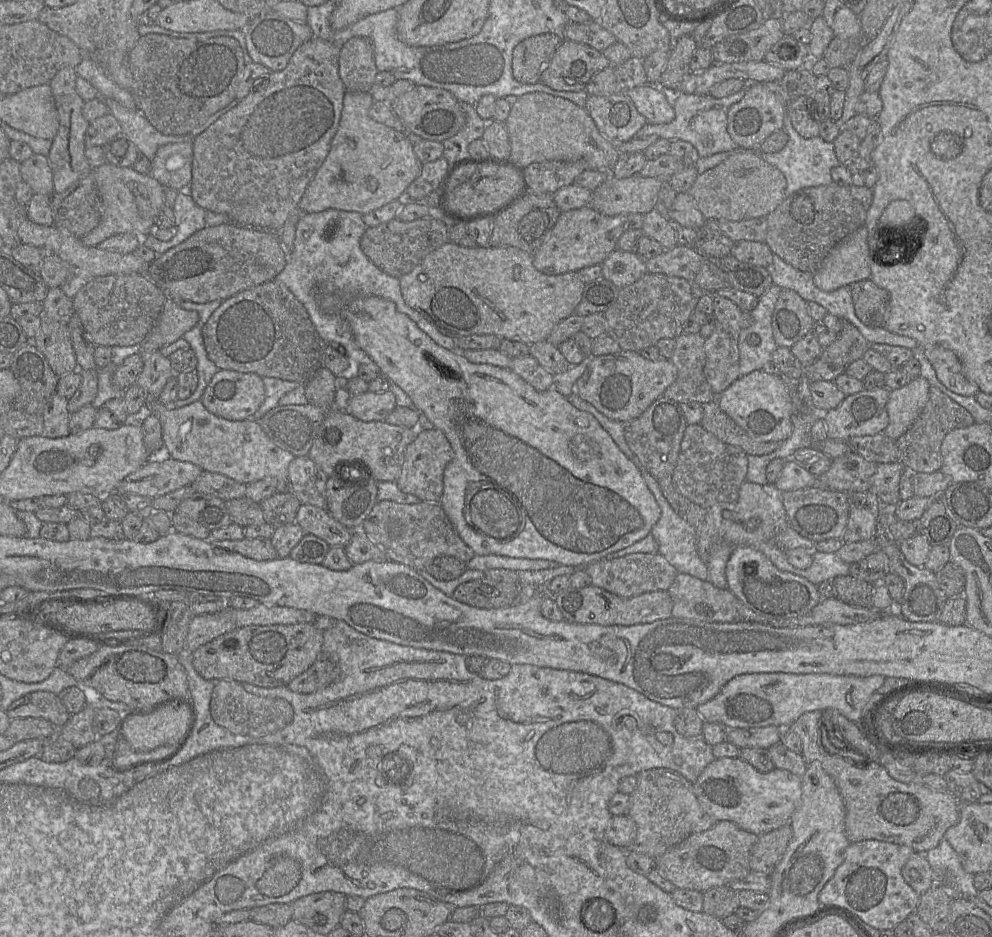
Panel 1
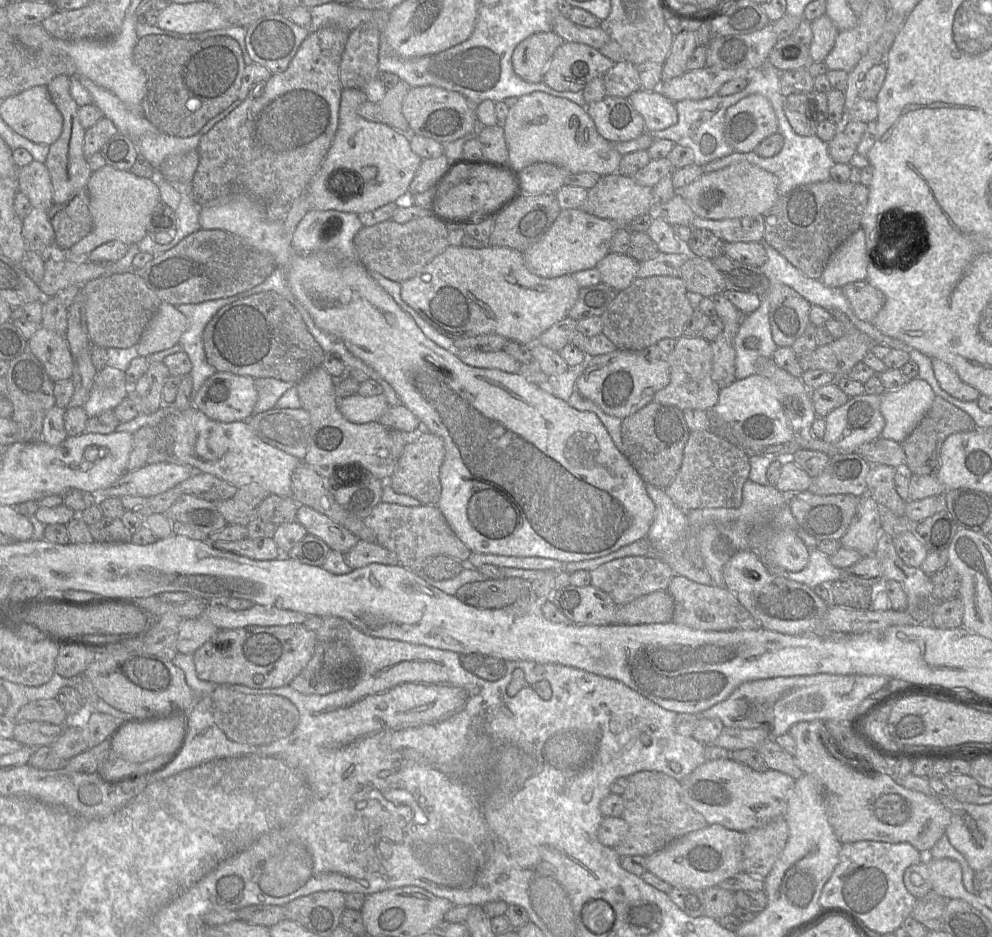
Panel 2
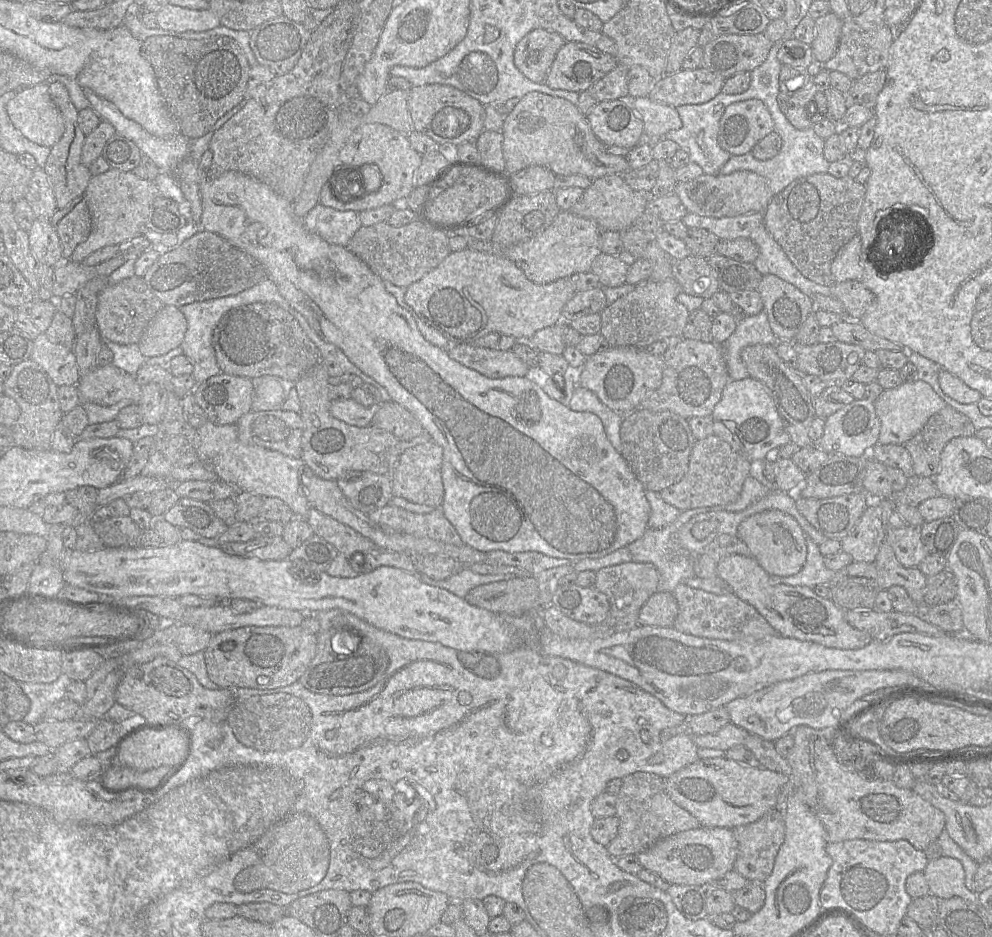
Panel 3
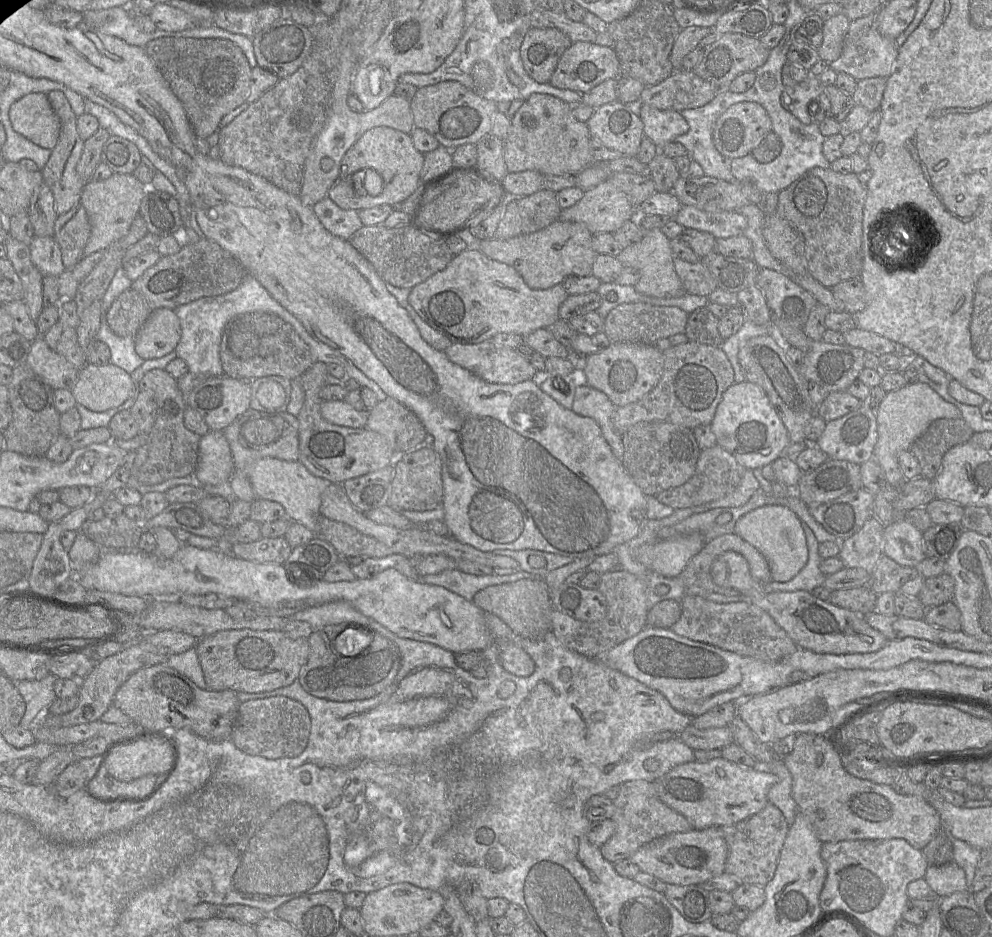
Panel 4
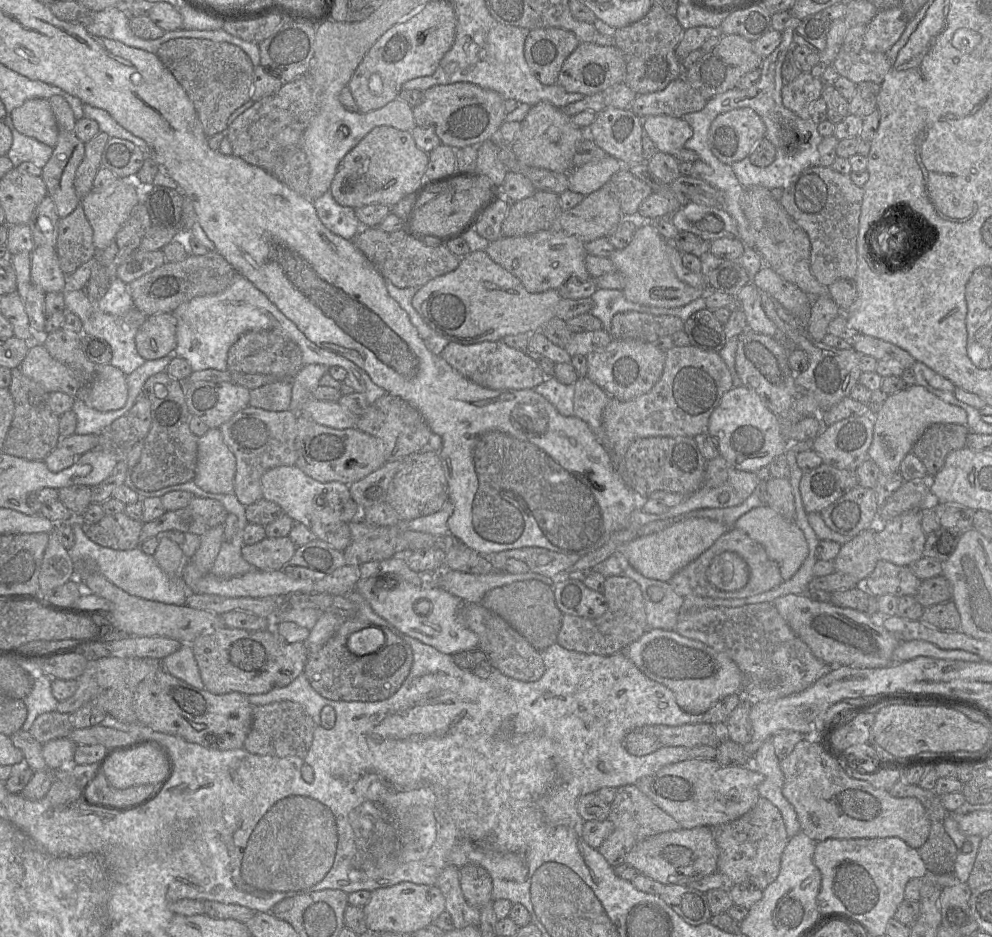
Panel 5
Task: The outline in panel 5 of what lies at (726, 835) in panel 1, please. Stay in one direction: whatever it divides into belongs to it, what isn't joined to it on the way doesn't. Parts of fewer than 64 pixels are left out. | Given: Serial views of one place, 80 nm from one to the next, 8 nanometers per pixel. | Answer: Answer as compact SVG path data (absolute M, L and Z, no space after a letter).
M708 826L660 833L638 842L627 854L625 863L663 885L683 885L717 871L719 850Z

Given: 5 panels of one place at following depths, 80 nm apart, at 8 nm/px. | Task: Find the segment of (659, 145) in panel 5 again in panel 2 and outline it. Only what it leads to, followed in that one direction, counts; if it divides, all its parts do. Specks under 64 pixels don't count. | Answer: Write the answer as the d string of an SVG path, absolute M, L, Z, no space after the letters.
M639 89L633 92L628 99L643 117L646 132L664 130L678 121L675 103L658 89L652 91Z

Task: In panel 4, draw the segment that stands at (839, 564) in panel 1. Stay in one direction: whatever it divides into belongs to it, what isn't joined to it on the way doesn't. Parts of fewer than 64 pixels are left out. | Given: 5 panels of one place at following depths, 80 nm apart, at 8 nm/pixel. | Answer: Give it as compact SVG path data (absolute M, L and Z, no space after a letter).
M801 521L808 548L808 558L800 572L787 582L770 581L763 586L766 593L794 592L798 590L811 592L814 588L823 585L826 575L820 570L821 557L818 552L819 542L811 529Z

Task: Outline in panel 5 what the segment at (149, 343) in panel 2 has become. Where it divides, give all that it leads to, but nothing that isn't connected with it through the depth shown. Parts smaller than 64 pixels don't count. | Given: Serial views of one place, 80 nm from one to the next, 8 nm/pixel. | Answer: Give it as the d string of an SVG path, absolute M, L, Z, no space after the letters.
M158 313L146 318L136 333L136 350L145 360L155 360L174 353L177 320L170 313Z

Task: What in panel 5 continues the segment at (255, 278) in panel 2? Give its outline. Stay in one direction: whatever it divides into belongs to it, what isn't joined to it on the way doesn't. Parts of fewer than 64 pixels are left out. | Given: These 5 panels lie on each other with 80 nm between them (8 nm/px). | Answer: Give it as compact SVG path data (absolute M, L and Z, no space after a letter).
M216 250L203 255L189 254L180 262L165 262L162 266L128 284L135 308L146 316L172 313L179 305L194 297L213 295L225 290L232 282L236 270Z

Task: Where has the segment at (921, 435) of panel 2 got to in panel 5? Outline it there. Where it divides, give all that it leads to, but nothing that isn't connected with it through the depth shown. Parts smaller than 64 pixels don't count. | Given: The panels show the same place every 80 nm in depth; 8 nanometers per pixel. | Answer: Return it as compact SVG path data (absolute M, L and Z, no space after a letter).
M954 423L932 424L924 431L910 453L924 465L928 481L941 470L950 452L966 446L968 433L967 426Z

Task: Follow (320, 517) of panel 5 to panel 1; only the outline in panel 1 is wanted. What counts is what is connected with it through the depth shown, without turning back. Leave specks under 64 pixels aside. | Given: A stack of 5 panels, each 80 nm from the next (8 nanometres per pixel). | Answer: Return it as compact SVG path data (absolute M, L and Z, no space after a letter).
M201 400L172 410L158 401L151 401L147 413L158 416L163 445L171 458L193 463L205 472L220 473L246 485L272 477L278 481L278 492L288 490L287 470L295 456L274 444L256 420L224 419L210 413Z

